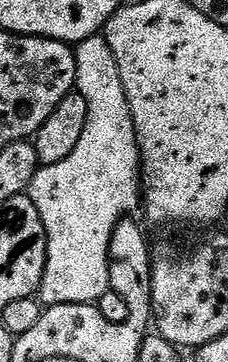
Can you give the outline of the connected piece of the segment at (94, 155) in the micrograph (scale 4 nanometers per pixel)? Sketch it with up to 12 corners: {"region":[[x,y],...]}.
{"region":[[105,34],[77,43],[88,125],[28,192],[46,307],[97,304],[110,242],[144,199]]}

